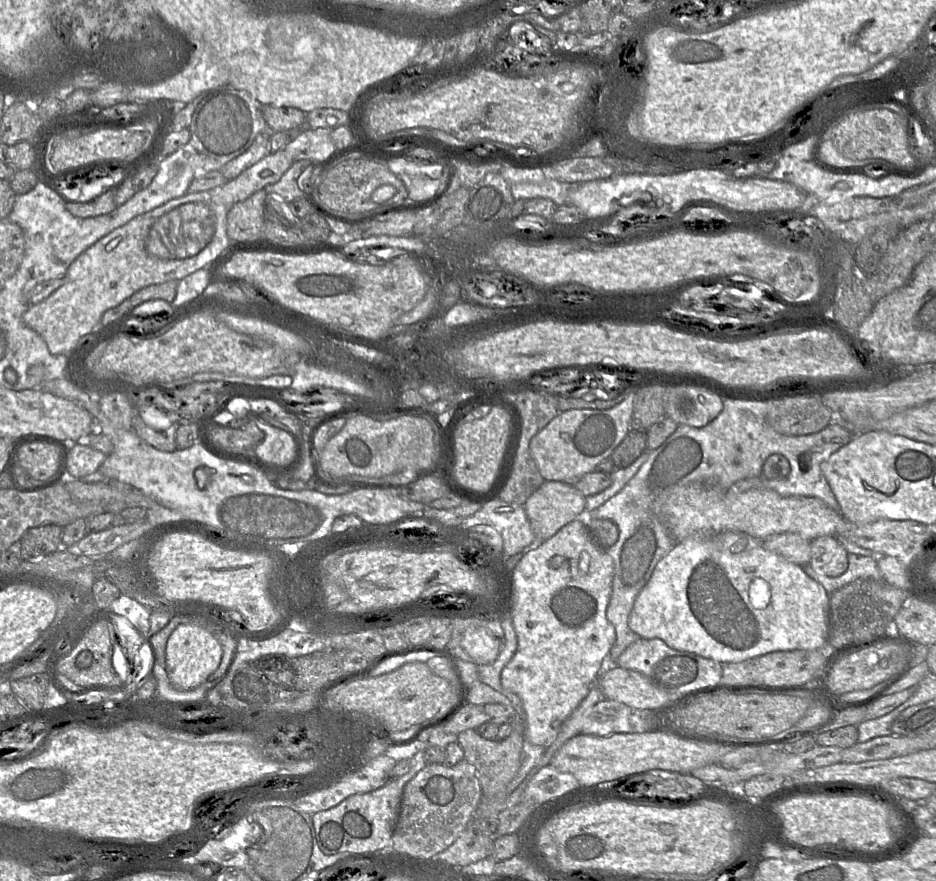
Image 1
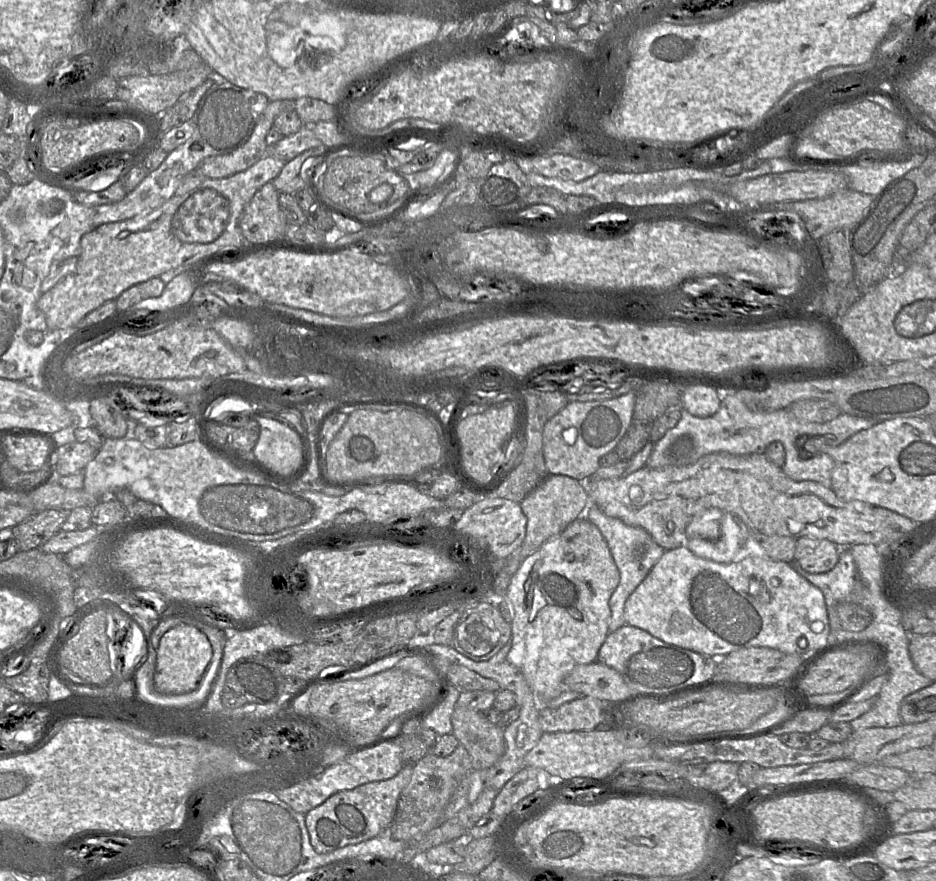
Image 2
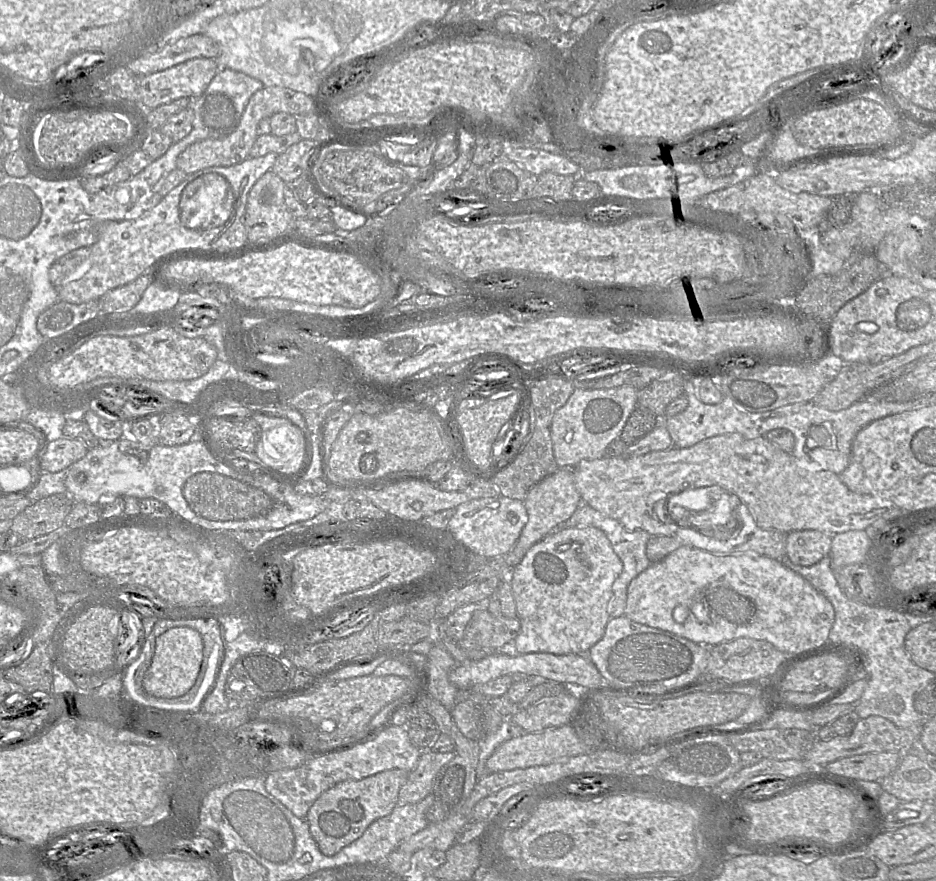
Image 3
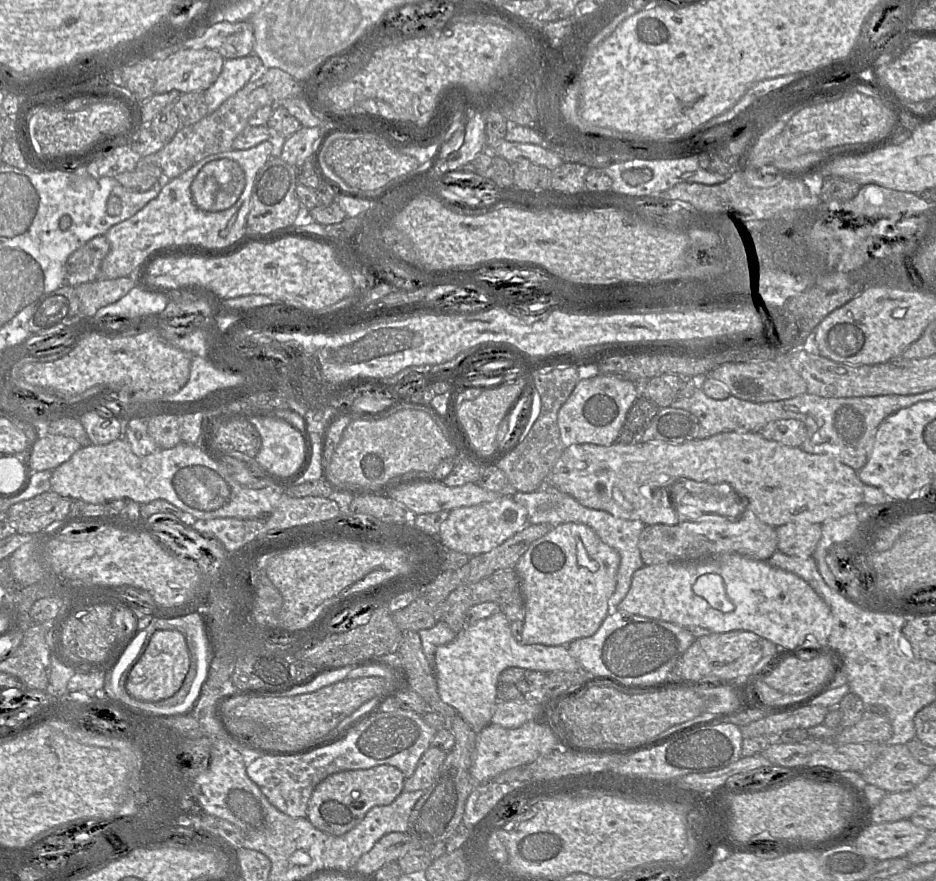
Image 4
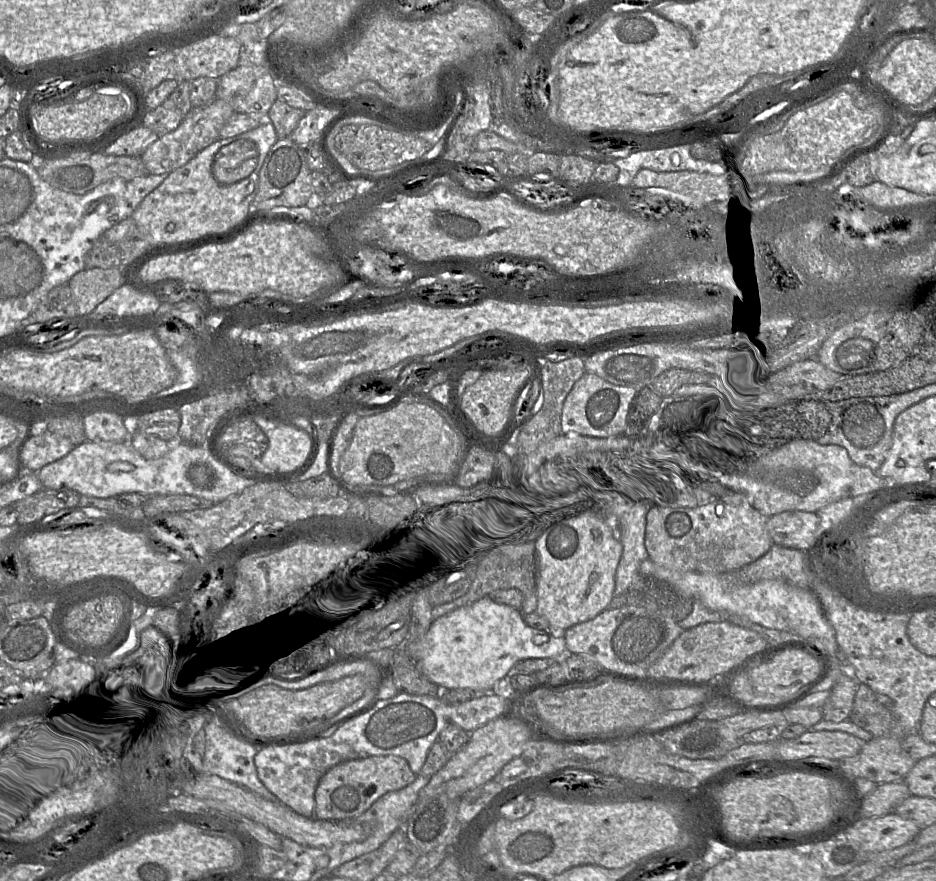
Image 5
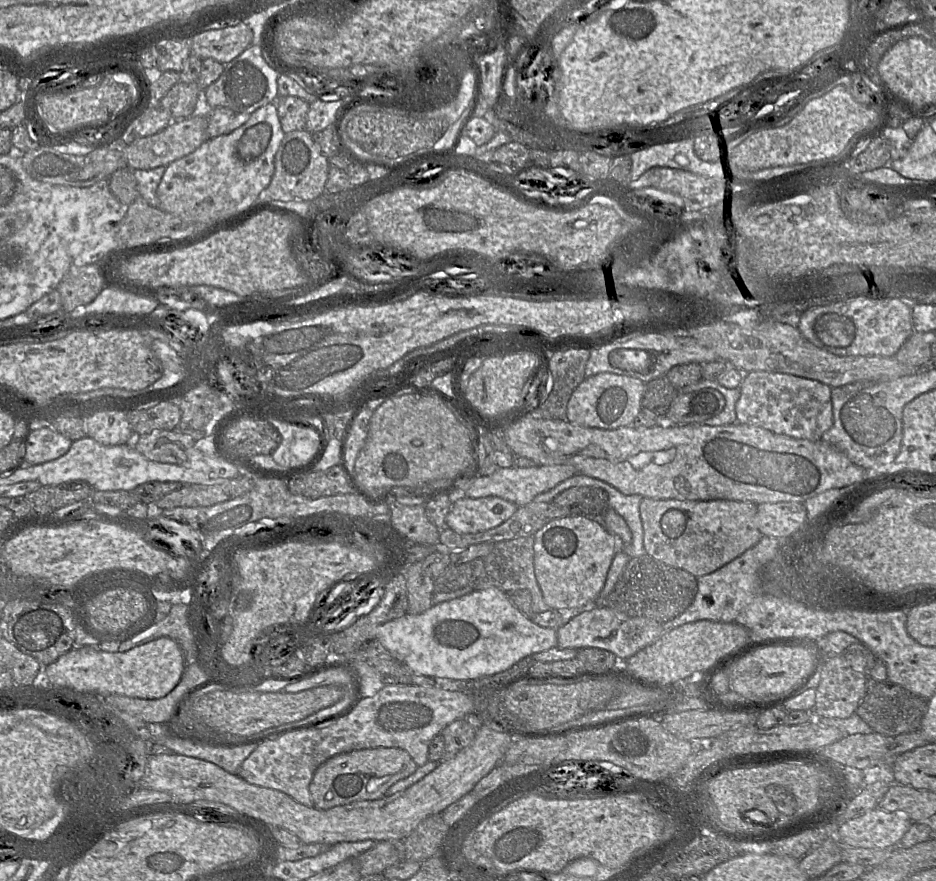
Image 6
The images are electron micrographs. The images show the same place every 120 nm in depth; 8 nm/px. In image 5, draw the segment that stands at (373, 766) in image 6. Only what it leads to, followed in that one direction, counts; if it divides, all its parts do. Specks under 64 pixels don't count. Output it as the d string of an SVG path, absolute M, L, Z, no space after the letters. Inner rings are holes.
M370 756L339 763L330 768L319 780L314 794L315 807L312 817L308 818L356 819L381 796L410 785L416 776L407 761L398 756Z

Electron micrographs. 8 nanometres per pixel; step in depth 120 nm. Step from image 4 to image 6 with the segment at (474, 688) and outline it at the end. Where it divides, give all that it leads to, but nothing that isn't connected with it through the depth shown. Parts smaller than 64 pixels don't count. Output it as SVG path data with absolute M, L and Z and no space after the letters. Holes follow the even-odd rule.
M490 587L435 604L423 613L406 613L388 621L376 628L376 643L369 644L377 644L417 674L467 680L503 672L527 656L558 646L558 638L555 628L541 627L534 623L510 601L505 591Z

